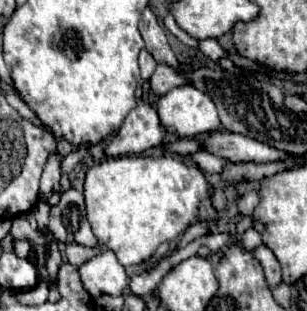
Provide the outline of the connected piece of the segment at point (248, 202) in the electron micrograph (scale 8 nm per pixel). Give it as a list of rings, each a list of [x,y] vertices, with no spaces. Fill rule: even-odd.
[[[247,191],[245,195],[239,197],[239,201],[237,201],[237,209],[239,209],[241,215],[251,215],[253,209],[257,207],[257,203],[259,203],[259,195],[257,195],[257,191]]]

